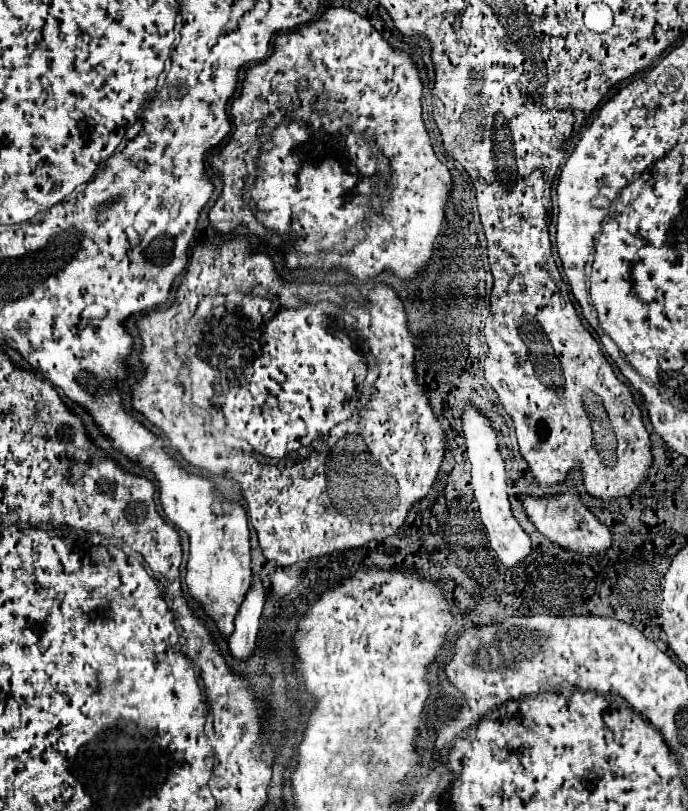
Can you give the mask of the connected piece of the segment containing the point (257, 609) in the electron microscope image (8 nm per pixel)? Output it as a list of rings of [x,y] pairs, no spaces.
[[[254,576],[252,586],[246,592],[246,598],[244,598],[244,602],[236,614],[236,620],[234,620],[236,628],[234,628],[232,636],[228,638],[230,652],[234,656],[248,658],[252,654],[264,602],[266,602],[266,586],[260,580],[260,576]]]

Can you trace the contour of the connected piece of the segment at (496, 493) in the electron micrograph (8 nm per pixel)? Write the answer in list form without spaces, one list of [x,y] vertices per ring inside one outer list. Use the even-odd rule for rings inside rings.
[[[472,402],[466,406],[462,422],[464,422],[468,458],[470,458],[470,464],[472,464],[470,486],[474,490],[474,498],[478,502],[478,512],[480,512],[480,520],[484,522],[486,536],[494,536],[494,540],[488,540],[488,544],[496,548],[494,552],[498,554],[502,564],[512,568],[512,566],[520,564],[520,560],[524,556],[528,556],[528,552],[532,550],[532,544],[530,544],[528,534],[522,530],[522,526],[516,522],[516,518],[512,516],[512,510],[510,510],[510,502],[508,502],[508,494],[506,494],[506,482],[504,482],[506,480],[504,460],[498,452],[496,432],[490,428],[488,420],[476,410],[476,406]]]

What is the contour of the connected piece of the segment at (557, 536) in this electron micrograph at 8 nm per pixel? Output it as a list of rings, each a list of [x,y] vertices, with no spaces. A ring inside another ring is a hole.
[[[572,486],[564,494],[552,494],[552,496],[526,496],[524,508],[528,512],[528,518],[536,524],[536,528],[548,536],[558,546],[572,548],[580,552],[582,556],[592,556],[596,552],[606,550],[612,544],[610,530],[582,504],[578,490]]]

